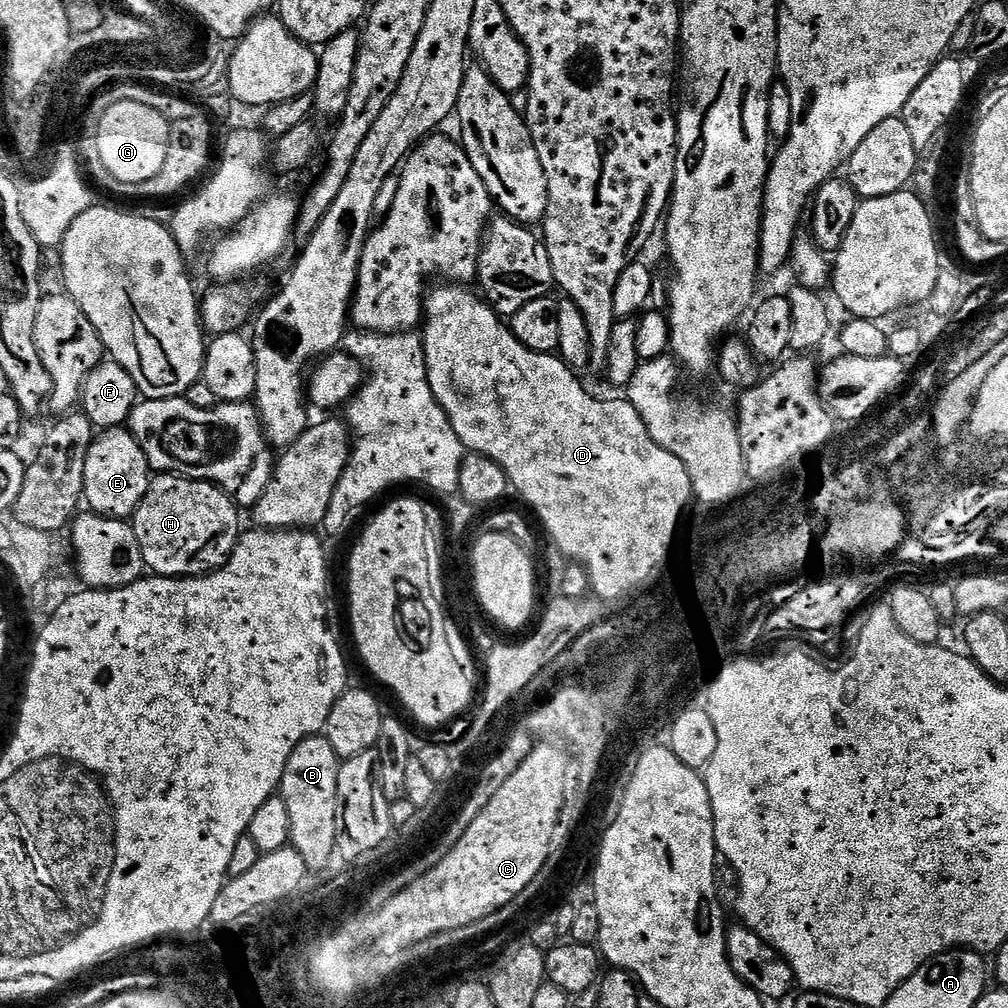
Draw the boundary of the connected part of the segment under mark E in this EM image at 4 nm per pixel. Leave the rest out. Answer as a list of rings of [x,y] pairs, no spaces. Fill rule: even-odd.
[[[124,426],[101,431],[86,454],[83,503],[98,516],[127,521],[142,502],[149,479],[148,459],[131,431]]]

